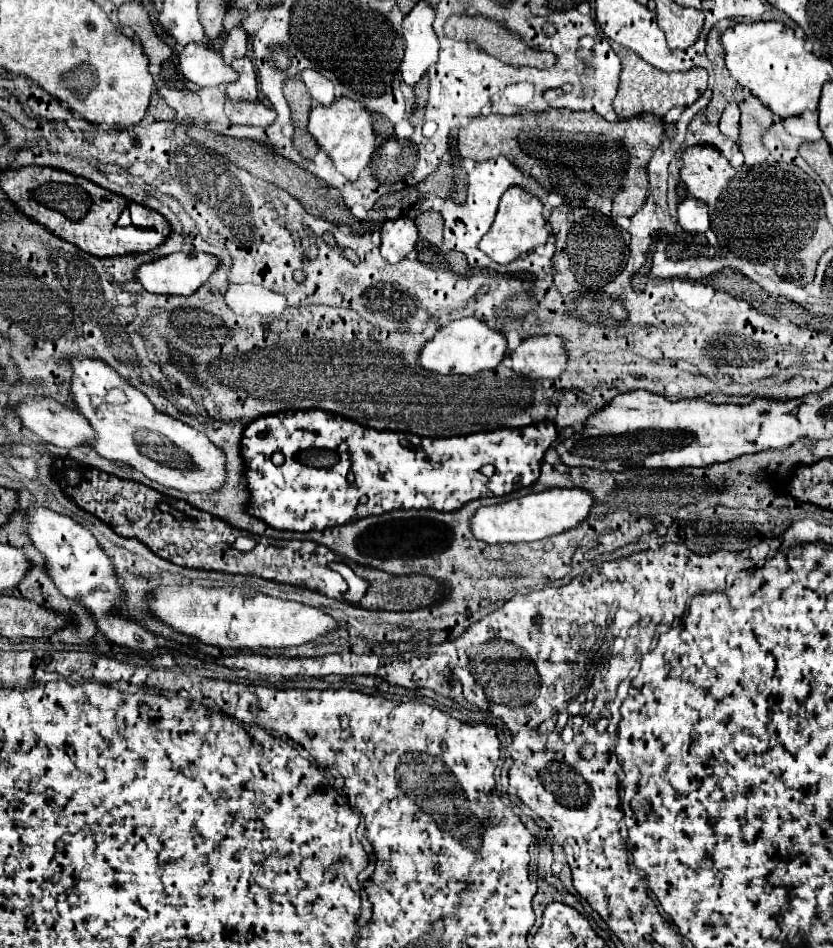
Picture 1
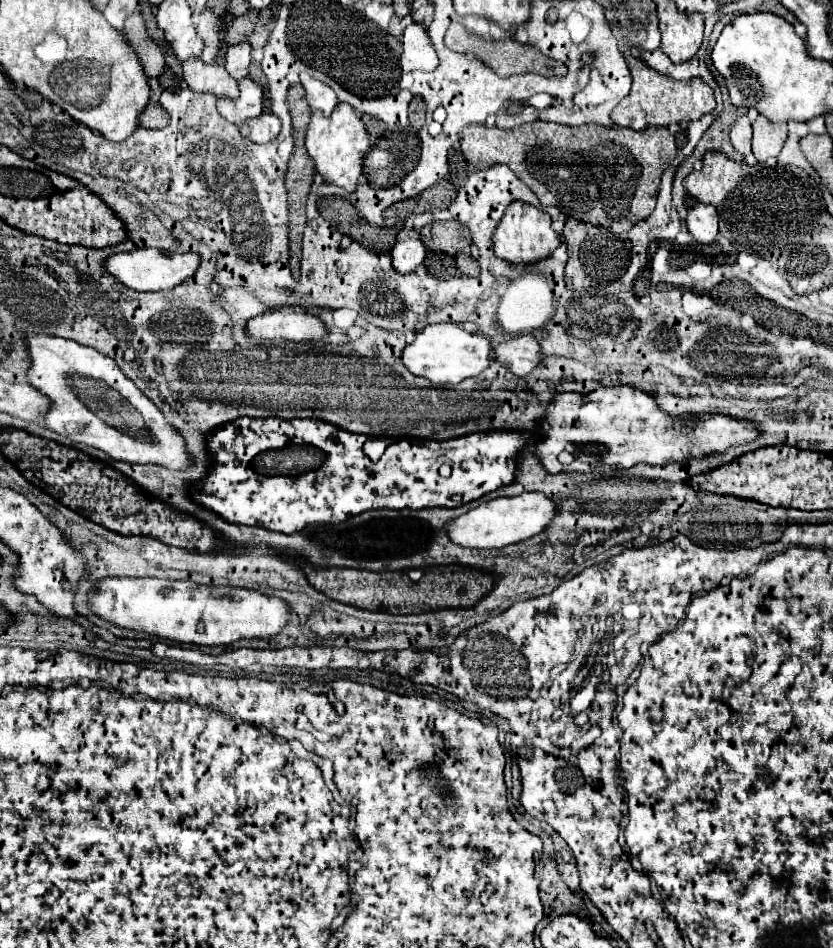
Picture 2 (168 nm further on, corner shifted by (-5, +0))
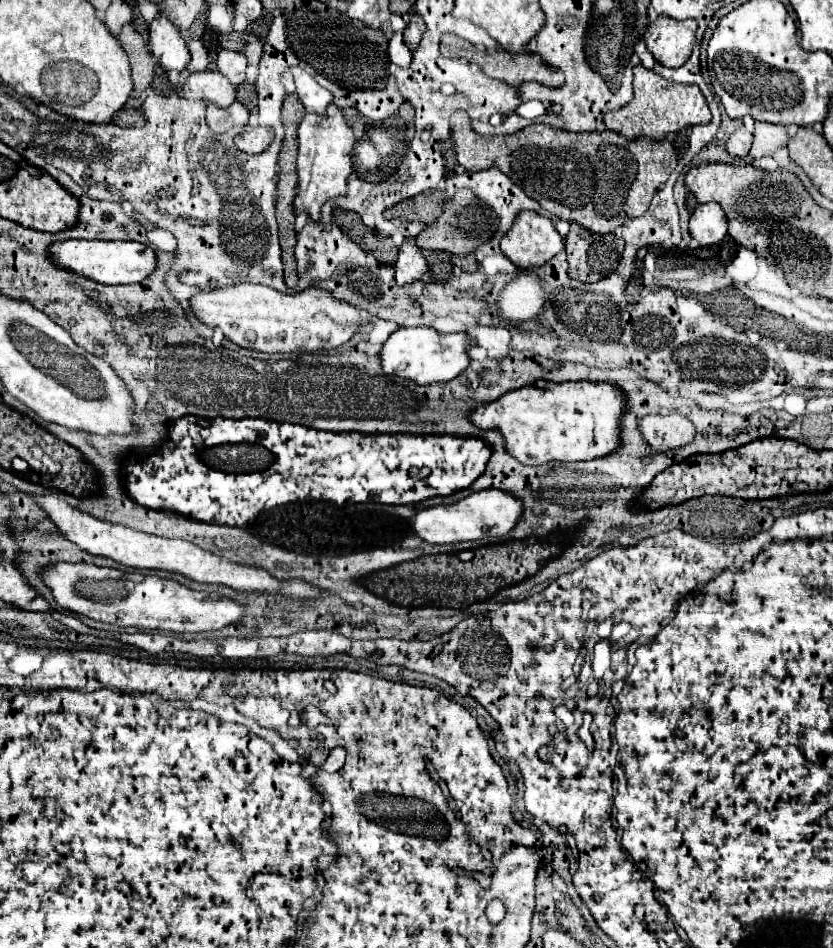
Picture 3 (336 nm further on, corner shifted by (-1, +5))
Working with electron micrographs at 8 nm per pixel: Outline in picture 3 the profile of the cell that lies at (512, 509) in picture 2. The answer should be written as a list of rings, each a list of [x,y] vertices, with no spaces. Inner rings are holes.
[[[482,490],[454,504],[440,504],[420,510],[412,520],[412,530],[430,544],[450,544],[464,540],[478,540],[484,536],[504,538],[520,520],[524,502],[504,490]]]

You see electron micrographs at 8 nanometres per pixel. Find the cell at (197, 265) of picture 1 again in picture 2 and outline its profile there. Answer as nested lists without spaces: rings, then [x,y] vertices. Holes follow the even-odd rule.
[[[144,247],[144,249],[132,249],[126,253],[116,253],[104,261],[104,269],[116,277],[122,285],[134,289],[134,291],[162,291],[162,289],[172,289],[180,285],[184,279],[192,277],[194,271],[198,269],[200,257],[196,253],[172,253],[172,251],[162,251],[154,247]]]

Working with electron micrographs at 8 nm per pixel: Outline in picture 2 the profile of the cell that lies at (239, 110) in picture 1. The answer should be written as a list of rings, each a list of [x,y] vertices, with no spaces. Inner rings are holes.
[[[262,113],[260,117],[246,121],[240,127],[240,133],[254,143],[270,143],[280,133],[280,119],[272,113]]]

